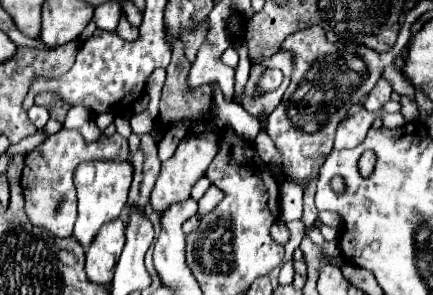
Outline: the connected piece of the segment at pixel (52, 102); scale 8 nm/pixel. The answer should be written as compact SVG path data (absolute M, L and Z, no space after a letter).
M38 94L38 96L36 96L36 104L38 104L38 106L46 106L48 112L50 112L50 118L58 120L60 124L64 122L68 108L66 108L54 94Z

